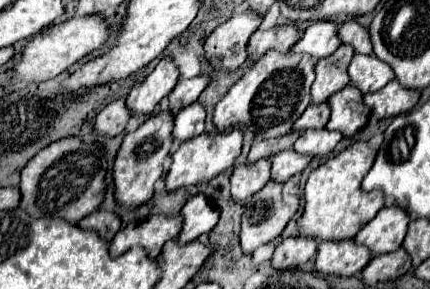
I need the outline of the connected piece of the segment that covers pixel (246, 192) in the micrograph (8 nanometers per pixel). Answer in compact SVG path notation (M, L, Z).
M271 158L257 160L255 164L243 164L233 168L231 174L231 196L233 200L249 200L259 192L271 178Z

